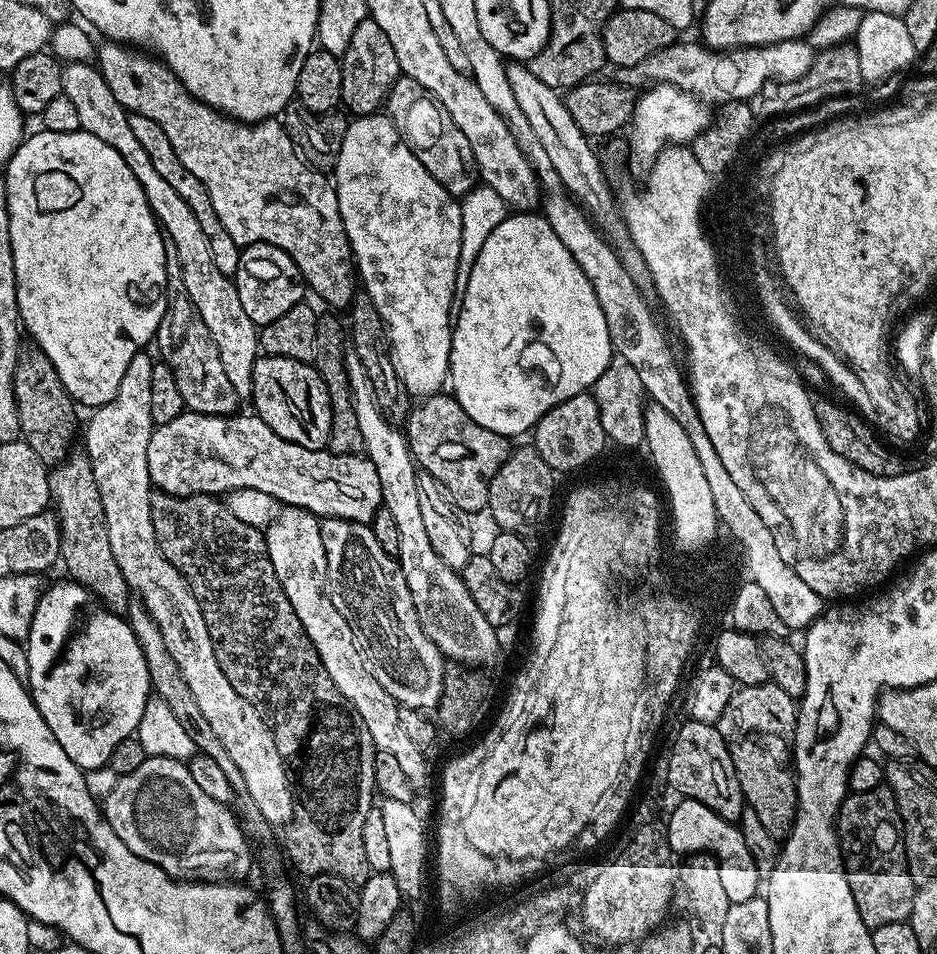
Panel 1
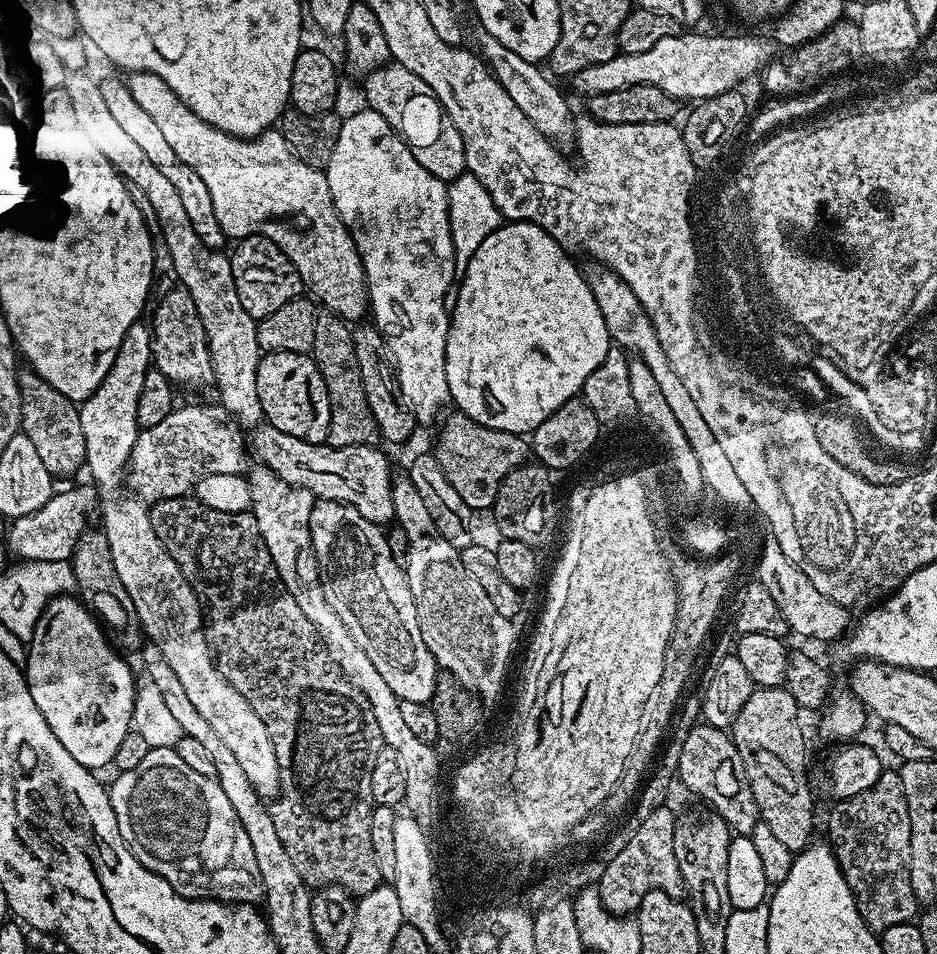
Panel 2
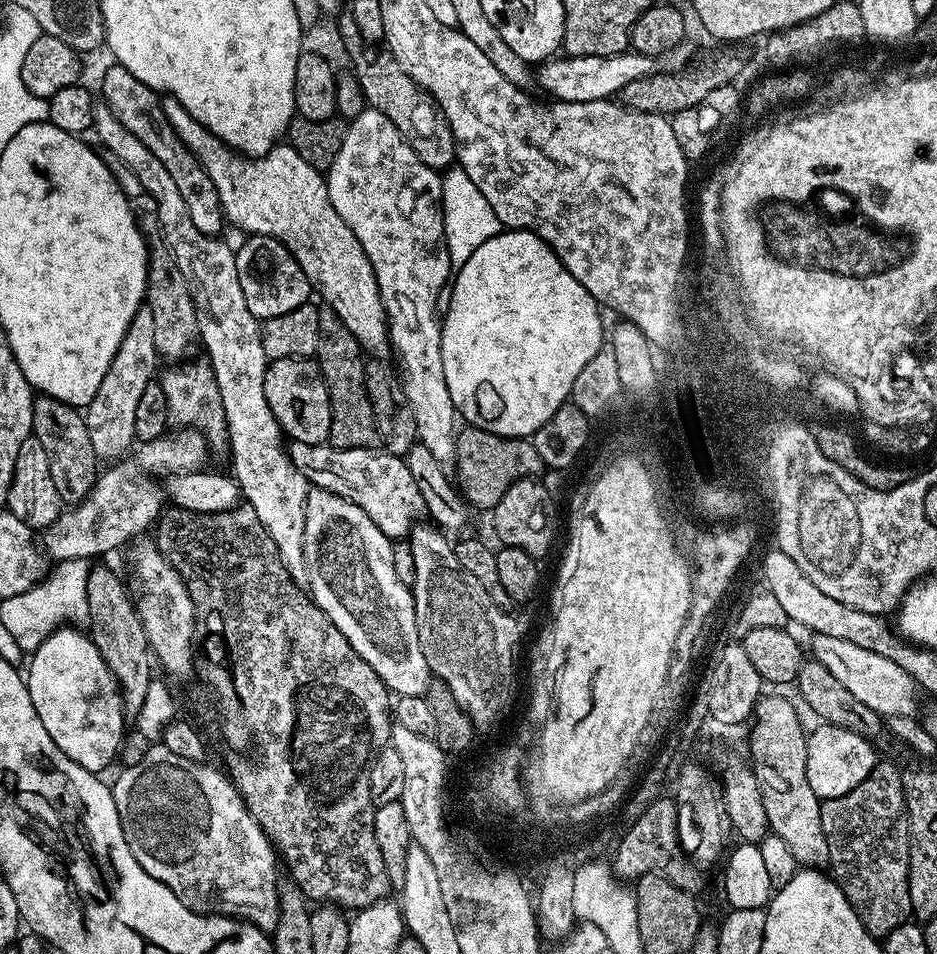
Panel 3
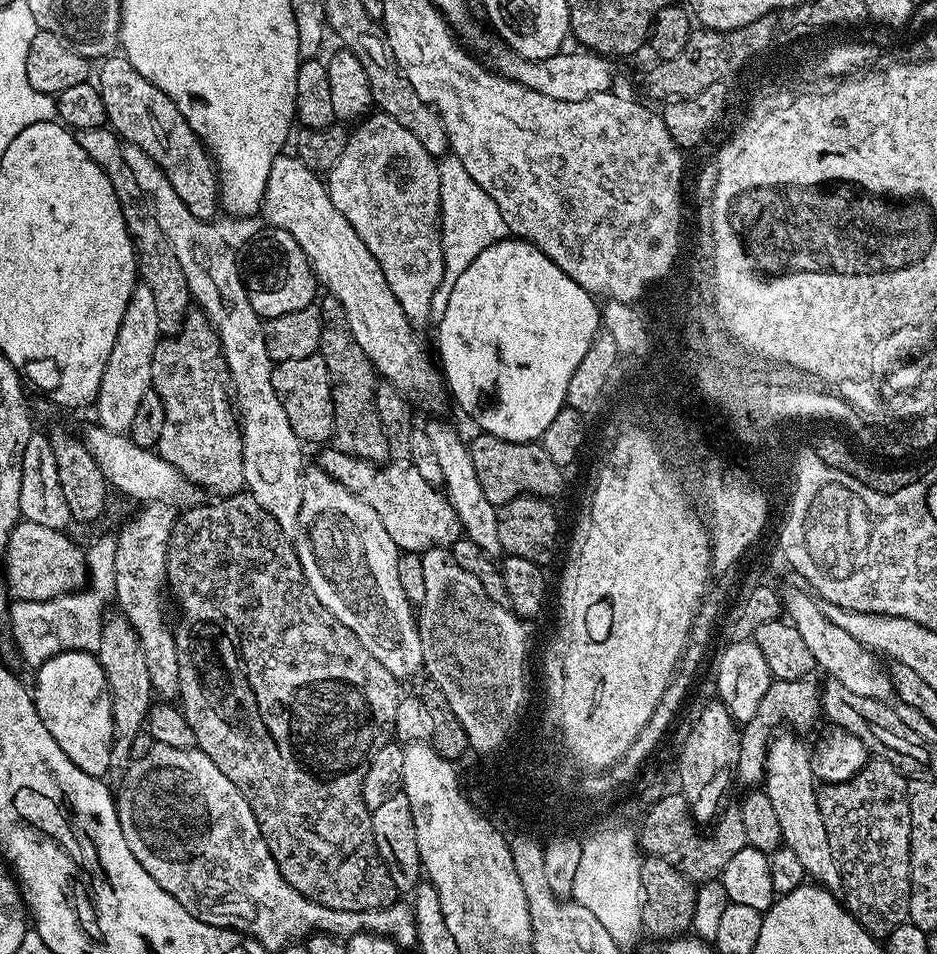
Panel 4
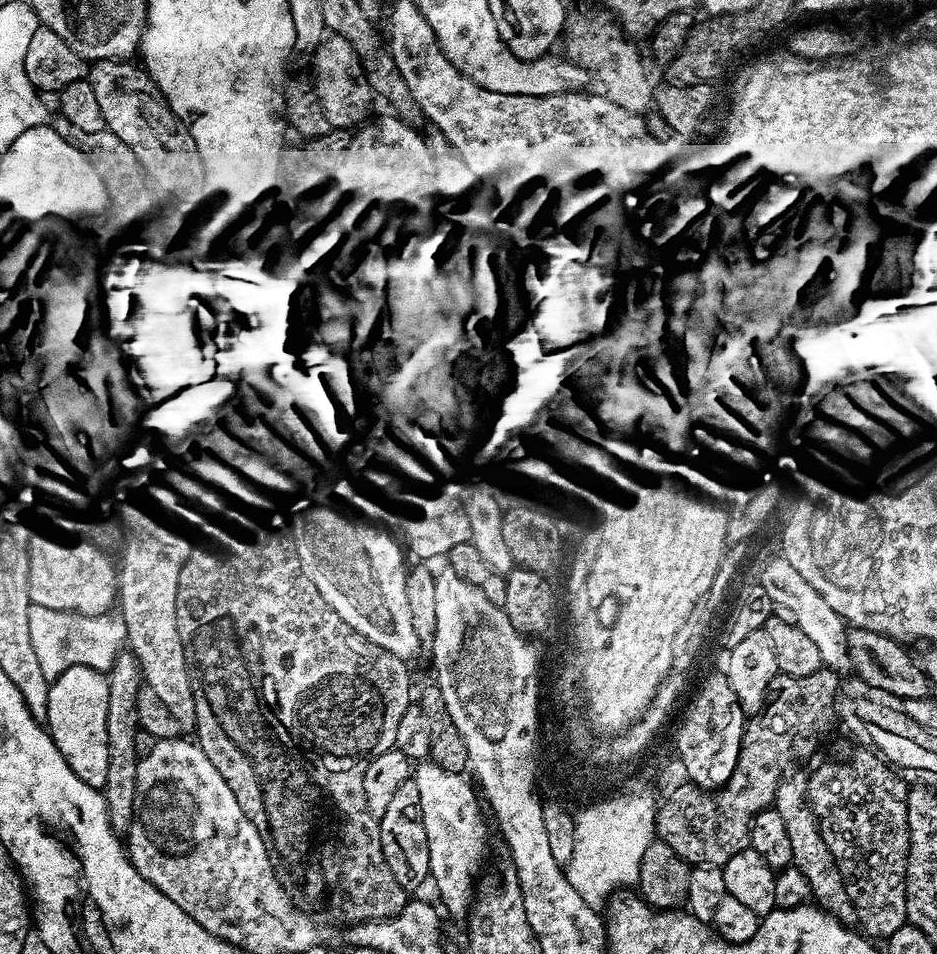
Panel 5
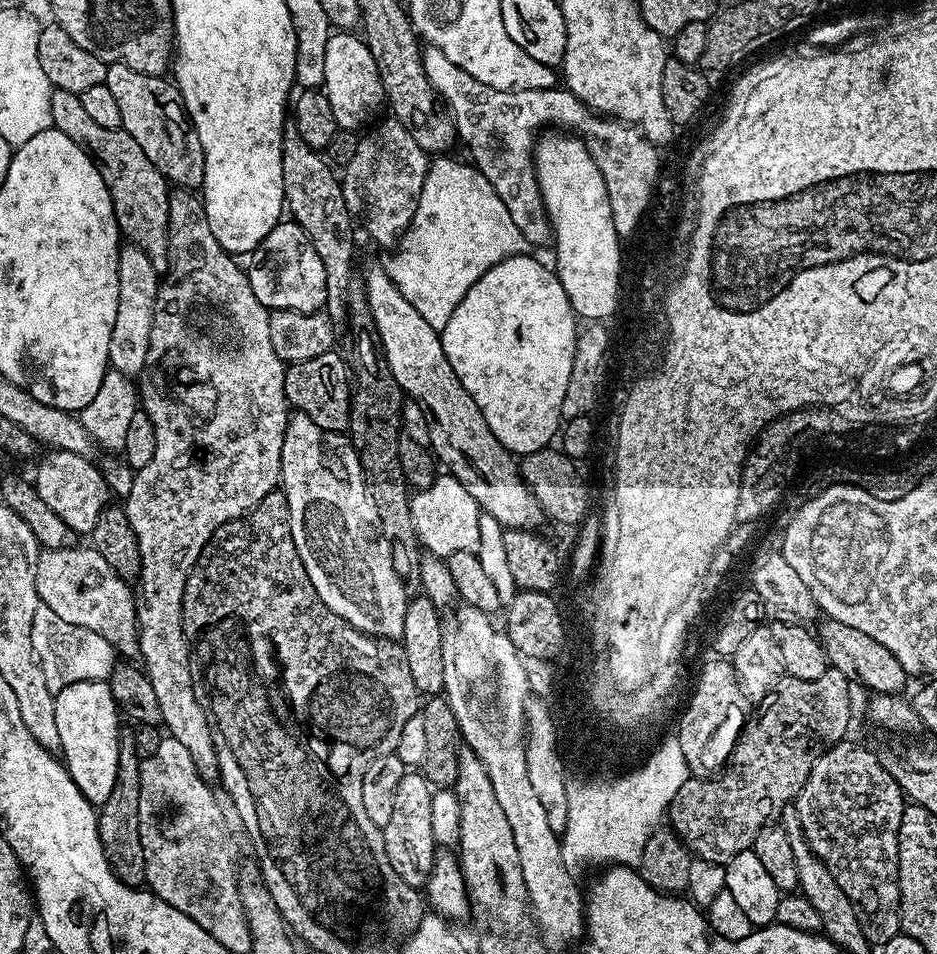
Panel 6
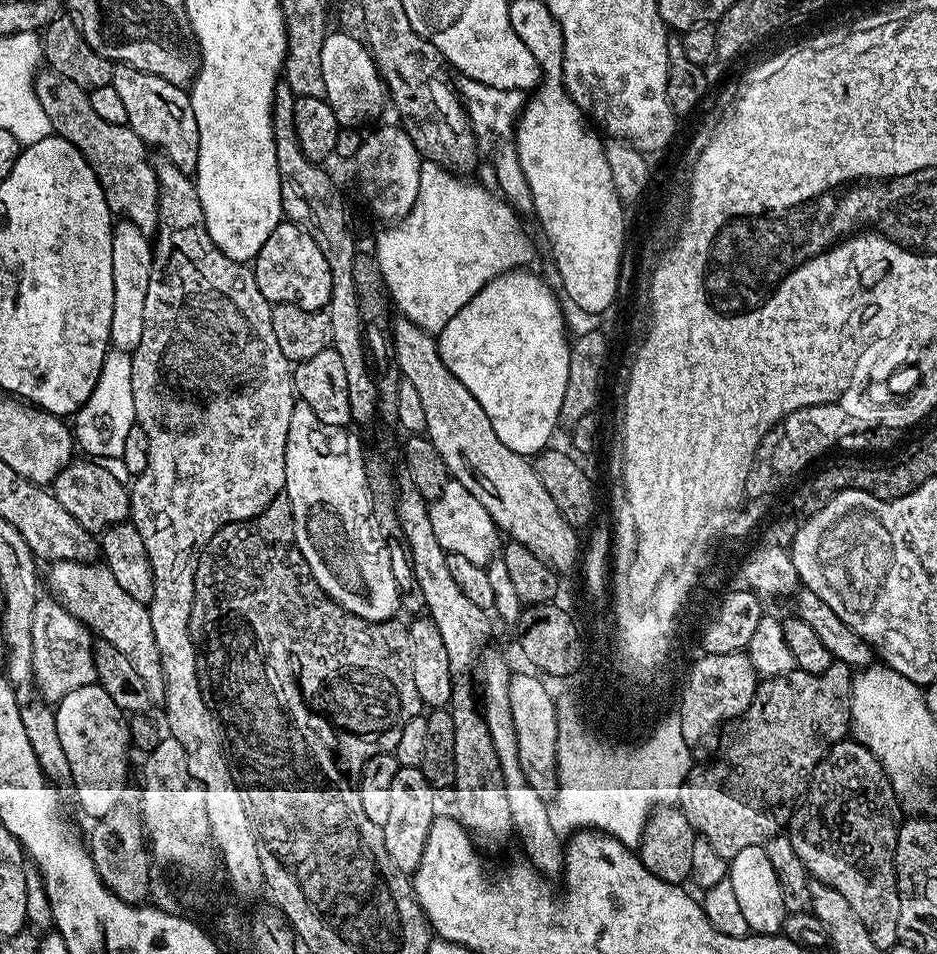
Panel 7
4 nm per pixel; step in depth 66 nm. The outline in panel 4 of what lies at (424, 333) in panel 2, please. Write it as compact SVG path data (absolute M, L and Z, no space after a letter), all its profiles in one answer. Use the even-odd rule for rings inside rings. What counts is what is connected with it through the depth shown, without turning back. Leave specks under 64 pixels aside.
M372 114L355 127L346 150L342 150L342 158L327 173L328 193L346 222L354 226L354 234L366 242L366 250L378 258L378 266L382 266L394 298L398 298L398 306L402 306L413 325L420 326L440 283L446 280L439 163L394 118ZM432 420L429 424L425 423L423 429L426 438L430 438L434 446L438 462L442 465L444 479L442 491L452 504L463 535L470 542L474 542L474 546L481 548L487 556L499 557L502 549L498 542L498 518L496 517L498 508L490 502L490 498L486 498L486 494L482 494L482 486L478 483L469 445L466 440L464 444L463 438L456 433L455 426L447 424L444 420Z

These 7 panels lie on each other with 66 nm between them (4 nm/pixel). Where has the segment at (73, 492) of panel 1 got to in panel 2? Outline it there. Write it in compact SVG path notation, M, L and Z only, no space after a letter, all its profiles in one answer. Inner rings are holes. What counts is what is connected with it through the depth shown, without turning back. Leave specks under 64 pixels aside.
M85 531L80 537L80 543L76 545L76 551L73 552L70 561L76 579L76 592L88 611L106 629L115 647L121 653L127 654L128 665L133 670L143 669L142 633L140 619L134 610L134 602L130 602L130 594L126 594L126 586L122 586L122 582L118 579L118 570L114 570L114 558L110 555L110 542L104 536L103 531L92 531Z

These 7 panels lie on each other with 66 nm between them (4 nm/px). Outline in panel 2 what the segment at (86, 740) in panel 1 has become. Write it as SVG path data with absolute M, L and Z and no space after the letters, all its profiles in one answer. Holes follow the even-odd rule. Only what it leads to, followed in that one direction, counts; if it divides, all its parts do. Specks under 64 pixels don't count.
M75 595L56 597L46 612L46 623L30 641L30 655L26 665L30 698L34 698L34 706L38 706L38 710L42 710L42 718L46 718L46 726L50 726L50 730L54 730L54 738L66 746L70 758L91 770L108 768L113 763L122 738L133 727L132 711L138 680L132 677L135 676L134 670L114 647L100 621Z

